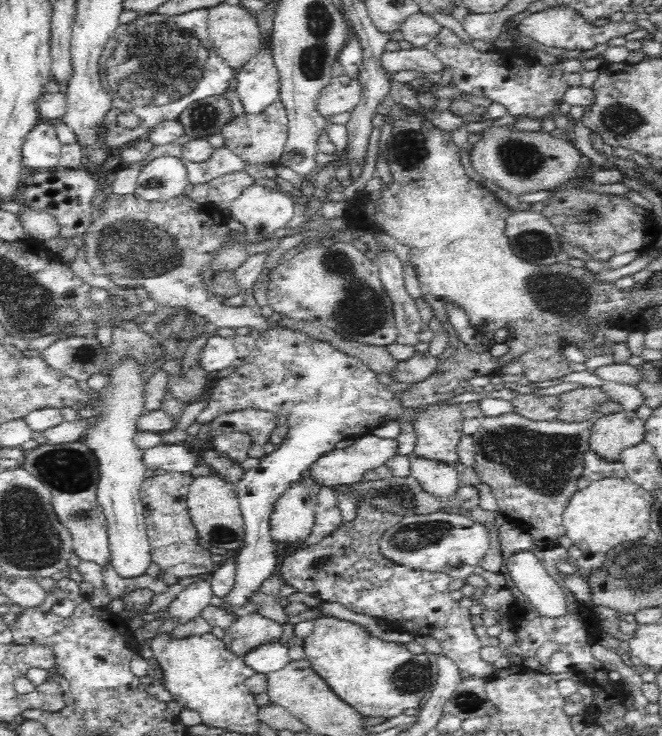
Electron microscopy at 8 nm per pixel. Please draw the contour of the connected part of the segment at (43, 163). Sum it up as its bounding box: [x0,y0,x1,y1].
[22,121,62,172]

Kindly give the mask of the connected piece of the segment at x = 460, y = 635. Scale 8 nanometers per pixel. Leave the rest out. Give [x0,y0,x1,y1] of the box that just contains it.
[278,505,494,678]

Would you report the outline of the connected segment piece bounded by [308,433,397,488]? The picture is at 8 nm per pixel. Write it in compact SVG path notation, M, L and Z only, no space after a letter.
M372 433L355 438L354 444L349 448L334 448L326 455L323 455L317 462L314 462L310 469L310 478L321 487L337 487L352 485L363 479L363 475L371 468L385 465L385 463L397 454L397 443L395 440L379 438Z

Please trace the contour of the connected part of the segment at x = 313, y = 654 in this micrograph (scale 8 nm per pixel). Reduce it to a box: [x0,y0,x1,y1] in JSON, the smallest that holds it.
[303,617,432,718]

